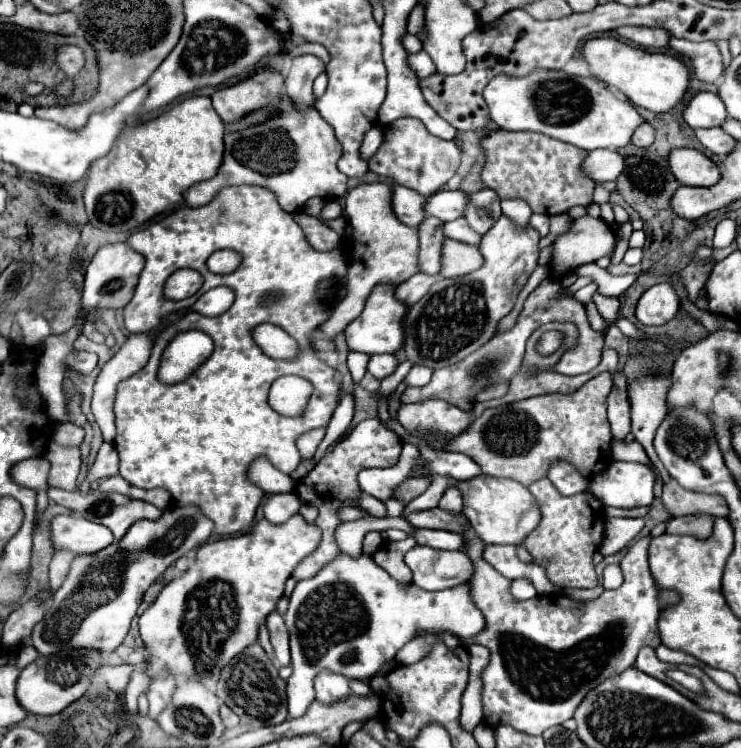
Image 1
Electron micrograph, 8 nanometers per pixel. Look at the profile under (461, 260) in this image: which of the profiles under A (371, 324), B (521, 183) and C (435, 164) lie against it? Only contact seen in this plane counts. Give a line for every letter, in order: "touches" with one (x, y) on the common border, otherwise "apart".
A: apart
B: apart
C: apart

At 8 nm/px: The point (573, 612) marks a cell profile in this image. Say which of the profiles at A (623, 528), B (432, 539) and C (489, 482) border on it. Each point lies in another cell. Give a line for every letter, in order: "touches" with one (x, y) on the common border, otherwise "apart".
A: touches (632, 542)
B: touches (466, 541)
C: touches (477, 537)

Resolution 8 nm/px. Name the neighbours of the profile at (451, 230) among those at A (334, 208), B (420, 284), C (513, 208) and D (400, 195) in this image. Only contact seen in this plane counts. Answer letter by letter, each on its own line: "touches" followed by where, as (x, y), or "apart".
A: apart
B: apart
C: apart
D: apart

